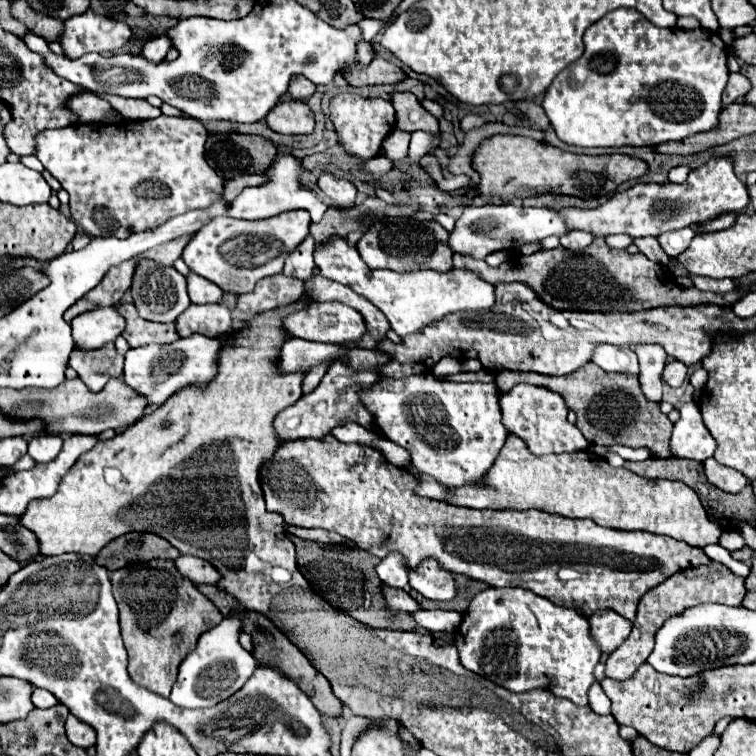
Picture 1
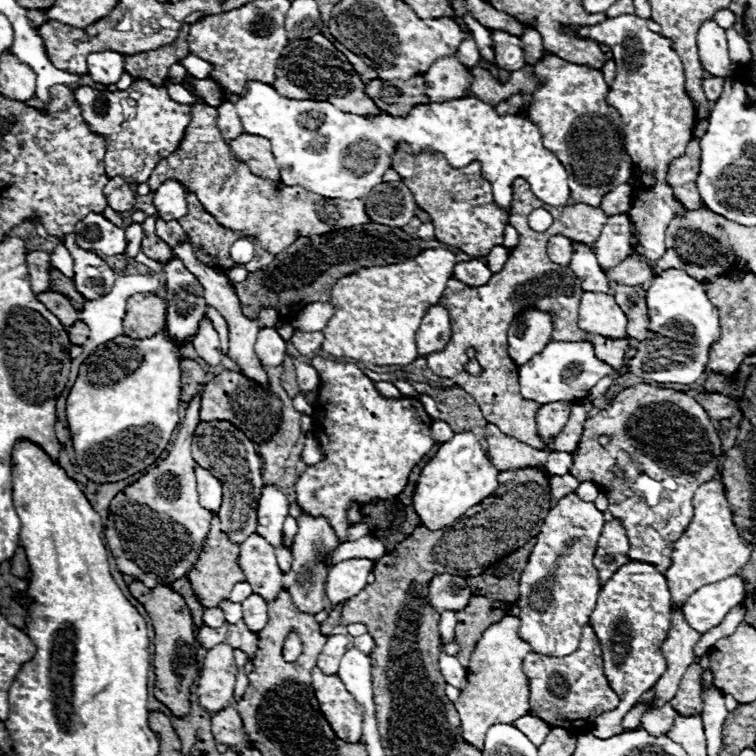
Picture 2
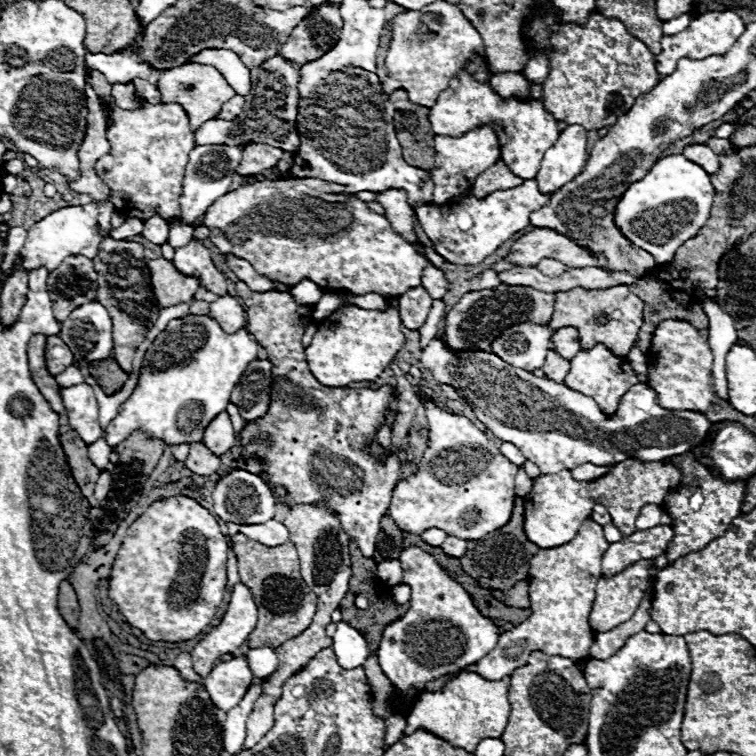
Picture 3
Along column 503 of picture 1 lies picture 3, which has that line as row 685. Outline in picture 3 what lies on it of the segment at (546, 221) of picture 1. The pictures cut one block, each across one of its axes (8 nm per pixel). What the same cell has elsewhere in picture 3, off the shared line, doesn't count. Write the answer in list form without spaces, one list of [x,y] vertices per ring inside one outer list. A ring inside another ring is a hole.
[[[240,654],[226,662],[216,664],[212,672],[206,676],[204,688],[208,690],[214,704],[226,712],[242,700],[252,680],[254,680],[254,674],[248,666],[248,660],[244,654]]]

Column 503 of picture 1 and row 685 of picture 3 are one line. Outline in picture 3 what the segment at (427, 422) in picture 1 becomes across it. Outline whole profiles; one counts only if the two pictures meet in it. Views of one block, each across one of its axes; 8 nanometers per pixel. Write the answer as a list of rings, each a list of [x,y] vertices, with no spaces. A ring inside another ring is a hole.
[[[586,520],[582,524],[582,528],[578,530],[578,536],[574,536],[574,540],[570,540],[570,544],[562,544],[562,548],[546,548],[546,550],[538,550],[538,554],[530,560],[530,572],[528,572],[528,584],[530,584],[530,606],[532,606],[532,614],[524,624],[518,624],[514,630],[504,632],[498,638],[496,648],[486,654],[482,660],[478,660],[476,664],[470,664],[464,670],[458,670],[454,674],[446,674],[440,678],[434,678],[430,682],[426,682],[426,686],[420,690],[420,694],[424,692],[442,692],[446,688],[446,684],[450,680],[454,680],[460,672],[474,672],[480,674],[486,680],[500,680],[504,676],[510,676],[514,672],[514,668],[520,668],[522,664],[526,664],[528,660],[528,652],[532,650],[540,650],[546,652],[548,656],[564,656],[564,658],[588,658],[588,650],[594,642],[594,630],[590,630],[588,624],[588,616],[592,610],[592,602],[596,598],[596,582],[600,578],[600,560],[602,554],[606,552],[608,542],[604,538],[602,526],[596,524],[594,520]]]

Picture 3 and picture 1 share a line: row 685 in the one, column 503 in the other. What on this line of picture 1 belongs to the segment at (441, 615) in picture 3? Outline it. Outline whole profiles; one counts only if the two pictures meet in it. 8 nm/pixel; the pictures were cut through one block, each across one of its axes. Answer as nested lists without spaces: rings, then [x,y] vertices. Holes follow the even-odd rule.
[[[516,384],[512,390],[500,394],[500,410],[502,410],[502,422],[508,430],[508,434],[516,434],[522,438],[534,456],[544,454],[562,454],[562,452],[580,452],[586,450],[590,444],[580,434],[580,430],[566,420],[568,408],[560,394],[532,386],[532,384]]]

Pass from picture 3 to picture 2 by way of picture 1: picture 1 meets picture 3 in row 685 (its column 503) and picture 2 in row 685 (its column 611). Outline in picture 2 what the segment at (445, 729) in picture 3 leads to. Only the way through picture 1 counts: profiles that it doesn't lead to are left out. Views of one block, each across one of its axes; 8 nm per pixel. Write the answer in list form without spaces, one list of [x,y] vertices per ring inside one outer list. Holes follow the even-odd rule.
[[[504,616],[500,622],[488,626],[478,640],[468,670],[466,670],[466,688],[462,690],[456,710],[462,720],[462,738],[474,748],[484,748],[484,734],[494,724],[512,724],[516,718],[530,712],[528,706],[528,678],[522,674],[522,660],[532,650],[518,636],[520,620],[516,616]]]

